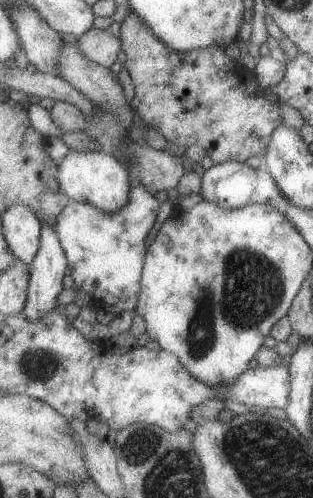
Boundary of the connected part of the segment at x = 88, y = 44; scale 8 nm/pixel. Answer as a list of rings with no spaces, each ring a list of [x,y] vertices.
[[[87,30],[79,40],[75,40],[77,50],[83,52],[89,60],[103,68],[111,68],[121,52],[121,38],[115,38],[109,30]]]

